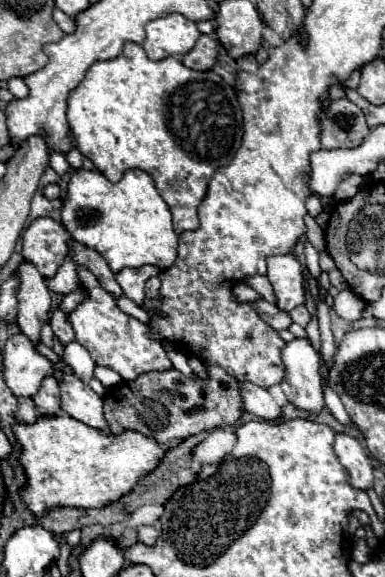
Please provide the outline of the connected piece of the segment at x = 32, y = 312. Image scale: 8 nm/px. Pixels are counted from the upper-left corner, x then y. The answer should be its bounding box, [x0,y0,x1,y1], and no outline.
[16,263,52,343]

